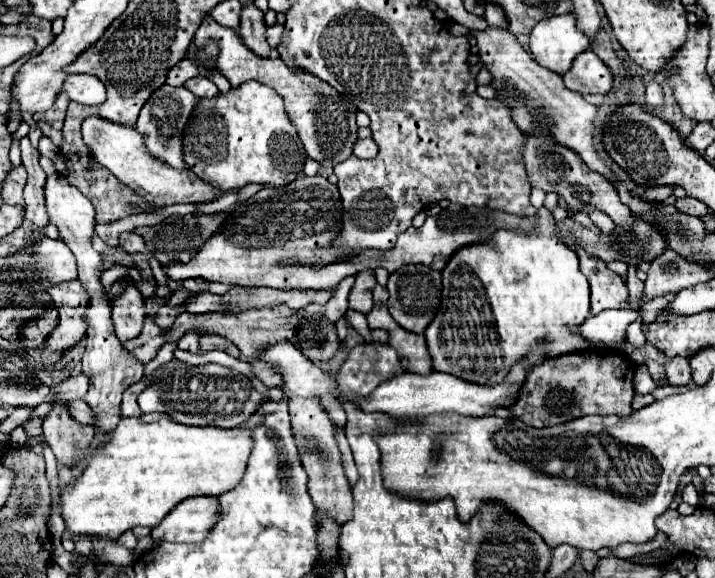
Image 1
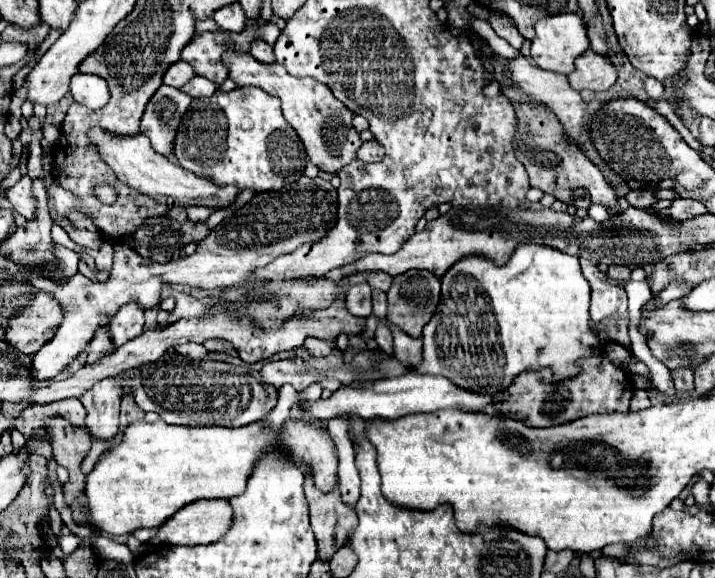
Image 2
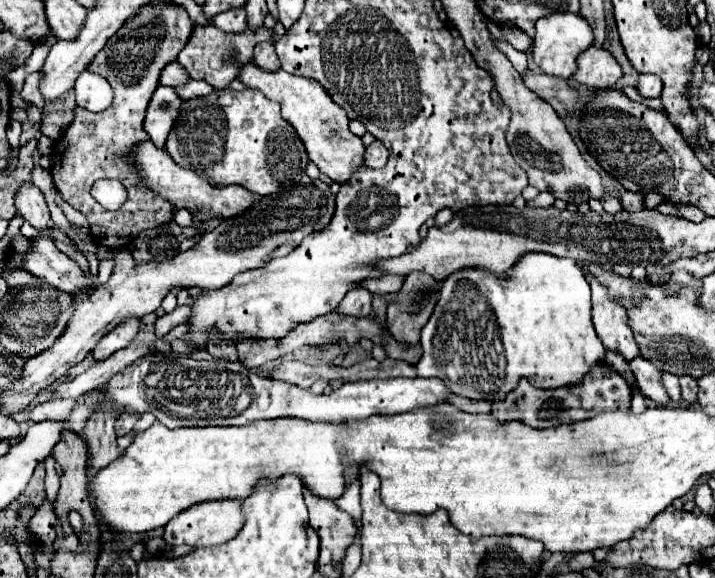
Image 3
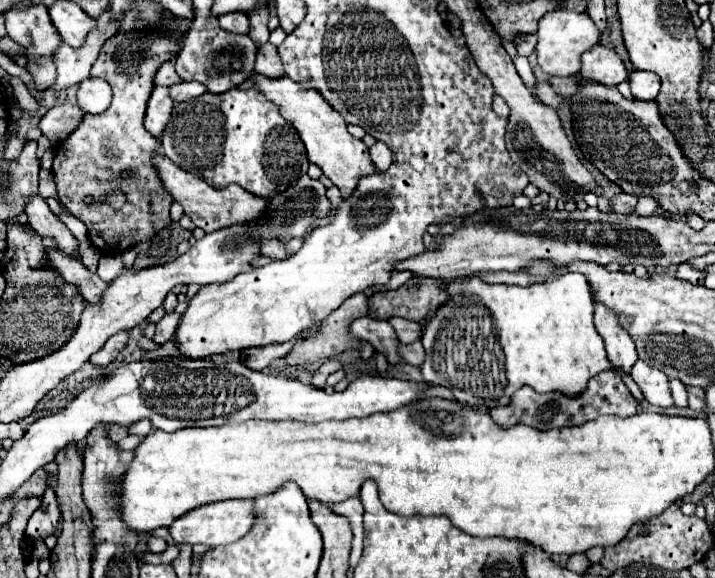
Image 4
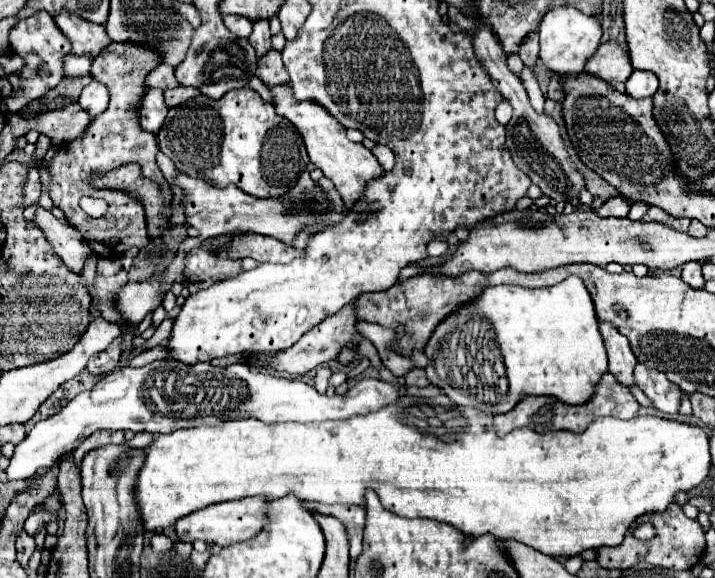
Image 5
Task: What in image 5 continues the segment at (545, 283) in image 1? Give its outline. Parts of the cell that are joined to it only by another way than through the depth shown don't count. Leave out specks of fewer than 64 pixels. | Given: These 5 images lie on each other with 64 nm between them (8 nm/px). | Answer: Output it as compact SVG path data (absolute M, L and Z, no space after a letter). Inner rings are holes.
M570 276L566 280L562 280L560 284L554 284L550 288L522 288L522 286L486 286L476 298L472 298L470 302L462 304L458 310L454 310L452 314L448 314L432 332L430 340L424 346L424 354L428 358L426 364L426 378L430 380L430 384L442 388L444 394L450 396L450 400L458 406L472 406L478 408L482 412L488 414L504 414L508 410L512 410L516 406L516 400L528 392L528 394L544 394L544 396L556 396L558 400L564 400L568 404L582 404L584 400L588 400L588 396L592 396L592 388L596 384L596 380L600 380L600 376L608 370L608 360L606 360L606 348L602 342L602 336L598 332L598 322L596 322L596 312L594 312L594 302L590 300L590 292L586 290L584 282L580 276Z

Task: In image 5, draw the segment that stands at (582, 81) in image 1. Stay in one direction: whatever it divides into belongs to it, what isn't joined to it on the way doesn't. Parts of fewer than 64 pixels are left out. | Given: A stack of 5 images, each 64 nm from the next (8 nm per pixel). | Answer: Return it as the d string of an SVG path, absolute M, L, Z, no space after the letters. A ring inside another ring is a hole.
M608 42L600 44L598 50L588 58L584 72L602 78L610 86L616 86L628 80L628 76L632 74L632 66L628 54L618 44Z

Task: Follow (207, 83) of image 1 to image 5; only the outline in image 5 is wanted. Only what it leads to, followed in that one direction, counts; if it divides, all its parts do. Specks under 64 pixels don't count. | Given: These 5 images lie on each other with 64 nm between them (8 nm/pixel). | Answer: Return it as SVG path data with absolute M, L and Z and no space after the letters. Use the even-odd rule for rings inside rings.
M176 86L170 90L164 90L164 98L166 98L168 106L178 106L190 98L196 98L198 94L200 94L200 90L192 88L192 86Z

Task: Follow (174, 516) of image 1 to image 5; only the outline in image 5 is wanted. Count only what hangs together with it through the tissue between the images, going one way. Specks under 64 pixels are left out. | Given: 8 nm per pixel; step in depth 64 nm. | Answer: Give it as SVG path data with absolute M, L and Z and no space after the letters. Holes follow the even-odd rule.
M252 496L252 498L242 498L242 500L232 500L232 502L218 502L218 504L210 504L198 512L192 512L184 518L180 518L174 524L176 536L182 542L208 542L208 544L216 544L216 546L230 546L242 540L252 538L260 526L264 526L266 522L266 500L264 496Z

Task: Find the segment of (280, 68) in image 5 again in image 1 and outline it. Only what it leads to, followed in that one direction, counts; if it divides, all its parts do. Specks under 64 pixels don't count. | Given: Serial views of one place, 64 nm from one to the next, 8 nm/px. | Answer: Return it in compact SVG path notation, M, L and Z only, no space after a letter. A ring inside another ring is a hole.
M244 4L240 12L240 26L238 26L240 38L252 52L260 52L260 56L272 56L272 48L266 42L266 24L264 24L264 12L258 10L254 4Z

